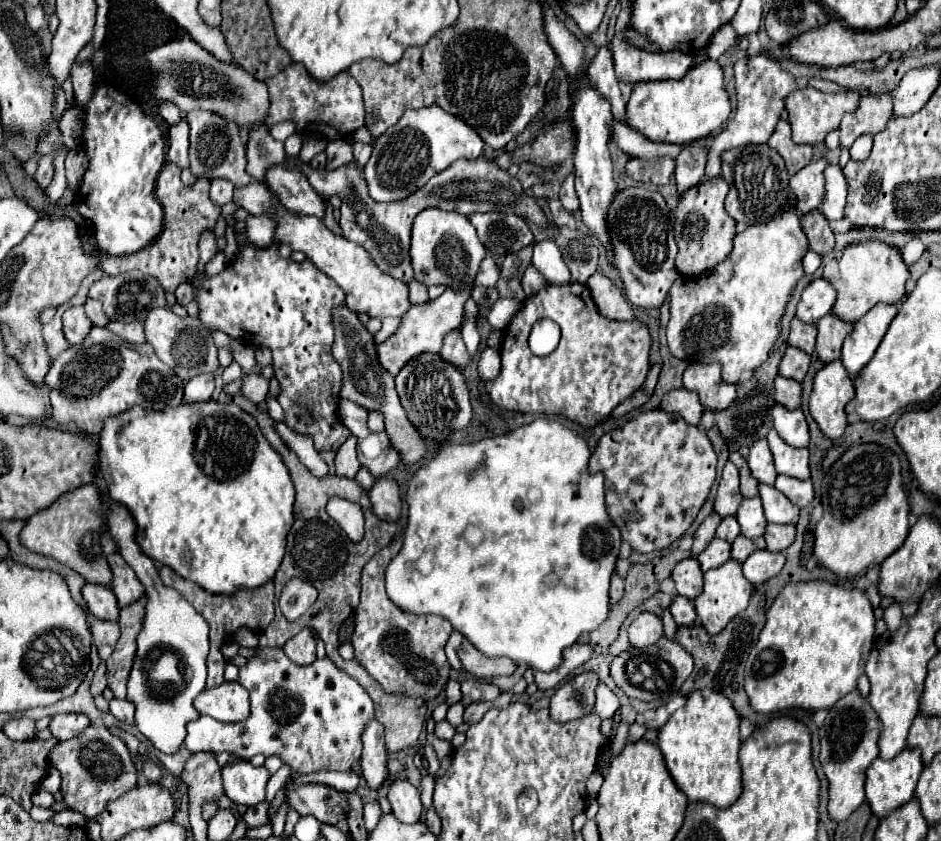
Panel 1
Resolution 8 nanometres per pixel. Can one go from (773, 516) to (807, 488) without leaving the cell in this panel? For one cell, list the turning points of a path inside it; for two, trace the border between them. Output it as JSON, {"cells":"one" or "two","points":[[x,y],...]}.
{"cells":"two","points":[[774,486],[781,490],[781,493],[784,493],[785,497],[788,497],[789,501],[793,505],[798,506],[801,511]]}

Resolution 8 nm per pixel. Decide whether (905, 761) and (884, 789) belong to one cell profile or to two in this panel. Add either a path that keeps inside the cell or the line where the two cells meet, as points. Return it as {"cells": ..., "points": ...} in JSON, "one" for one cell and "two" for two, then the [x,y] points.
{"cells":"one","points":[[898,777]]}

